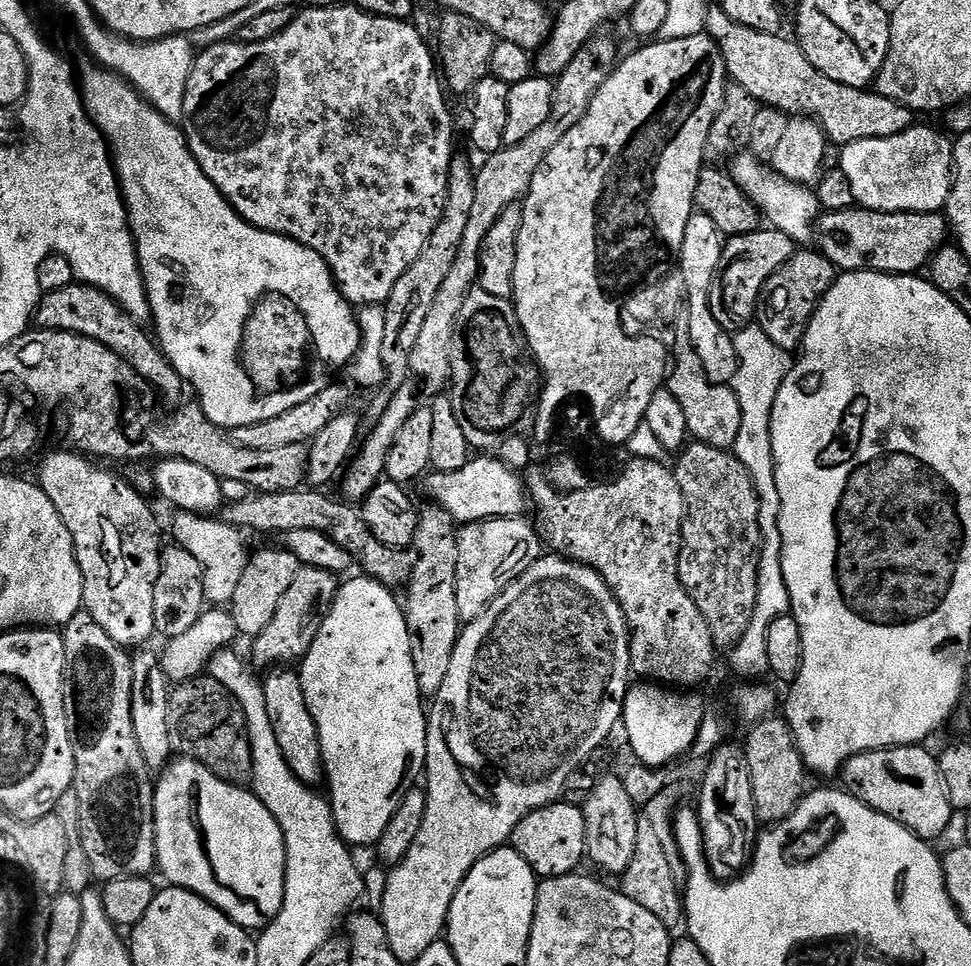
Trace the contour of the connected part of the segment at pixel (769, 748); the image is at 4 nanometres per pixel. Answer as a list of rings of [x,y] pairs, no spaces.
[[[765,718],[755,721],[748,732],[748,741],[742,744],[744,761],[750,770],[750,790],[754,794],[754,814],[761,825],[781,824],[806,795],[804,783],[810,779],[804,766],[794,734],[783,718]]]

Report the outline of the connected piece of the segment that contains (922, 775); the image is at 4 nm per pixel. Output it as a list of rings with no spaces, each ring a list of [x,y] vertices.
[[[924,746],[906,748],[879,748],[876,752],[863,752],[844,763],[843,791],[849,792],[858,802],[894,818],[906,830],[929,842],[936,839],[952,824],[954,810],[944,789],[940,761],[931,756]]]

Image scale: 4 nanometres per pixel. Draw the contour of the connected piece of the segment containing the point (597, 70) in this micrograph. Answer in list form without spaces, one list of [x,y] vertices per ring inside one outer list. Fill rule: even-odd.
[[[604,35],[593,36],[585,48],[578,50],[574,62],[570,62],[570,66],[566,66],[566,70],[560,73],[555,81],[556,93],[550,118],[546,118],[546,122],[542,122],[542,126],[538,126],[534,134],[529,134],[523,142],[518,142],[518,146],[503,147],[500,151],[491,153],[484,165],[479,165],[474,182],[474,203],[470,219],[466,221],[466,230],[462,233],[458,254],[454,257],[454,266],[450,266],[450,274],[442,282],[442,287],[430,306],[426,322],[422,325],[414,351],[410,353],[410,374],[406,382],[398,386],[398,390],[390,398],[390,406],[386,406],[377,424],[371,425],[369,432],[372,433],[363,437],[355,453],[352,473],[351,468],[347,473],[349,501],[362,502],[368,497],[370,490],[374,490],[374,486],[385,479],[386,458],[390,454],[390,448],[394,446],[394,440],[398,438],[398,432],[405,425],[406,418],[410,418],[414,410],[429,407],[436,397],[445,395],[452,378],[450,342],[454,342],[454,326],[458,326],[458,313],[466,302],[466,294],[477,287],[480,279],[482,242],[486,242],[486,234],[490,234],[504,211],[519,205],[527,196],[530,182],[534,182],[534,174],[538,174],[538,166],[542,166],[546,154],[554,150],[554,146],[558,146],[558,142],[562,142],[562,138],[566,138],[566,134],[570,134],[570,130],[574,130],[578,122],[582,122],[598,90],[602,90],[604,83],[612,77],[612,71],[618,63],[616,44]]]

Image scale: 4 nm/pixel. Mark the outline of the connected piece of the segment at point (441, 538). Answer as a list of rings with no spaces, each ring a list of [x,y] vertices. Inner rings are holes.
[[[428,506],[420,512],[420,521],[416,537],[412,543],[414,559],[412,561],[412,576],[406,585],[408,601],[403,601],[404,617],[410,634],[410,654],[414,658],[414,674],[418,678],[418,690],[421,697],[434,698],[438,690],[442,690],[442,682],[446,682],[446,673],[450,671],[450,658],[454,658],[454,646],[462,631],[462,621],[458,614],[458,542],[456,534],[458,525],[452,516],[441,508]]]

